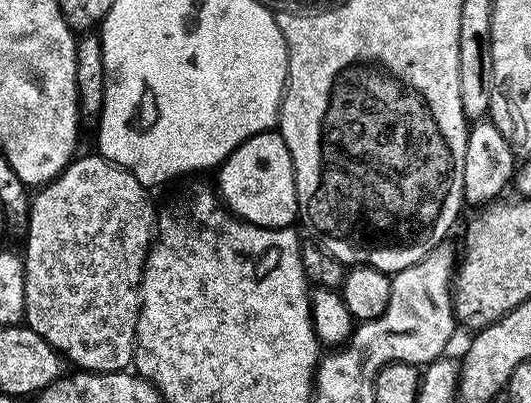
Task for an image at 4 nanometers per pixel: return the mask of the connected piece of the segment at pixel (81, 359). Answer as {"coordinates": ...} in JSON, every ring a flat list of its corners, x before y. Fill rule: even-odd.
{"coordinates":[[92,153,92,155,80,154,78,157,71,160,67,164,67,168,63,170,52,183,44,183,42,187,38,188,34,192,31,201,31,216,27,222,27,229,25,232,25,238,27,238,27,251,22,252,23,257,23,272,25,273,25,309,23,310,23,318,26,326,32,327,41,337,45,337,45,341,49,341,49,345,53,345,55,350,63,356,64,360,68,364,72,363,72,368,80,371,125,371,132,366,135,358,135,338,137,337,137,317,139,316,139,310,143,302,141,301,141,281,143,280,143,271,147,268,147,255,151,251,151,244,157,234,157,206,151,200,152,192,148,188,141,185,141,181,137,181,137,177,133,177,131,171,126,171,124,167,119,167,116,163,110,163,107,159,104,159,102,155,98,153]]}

